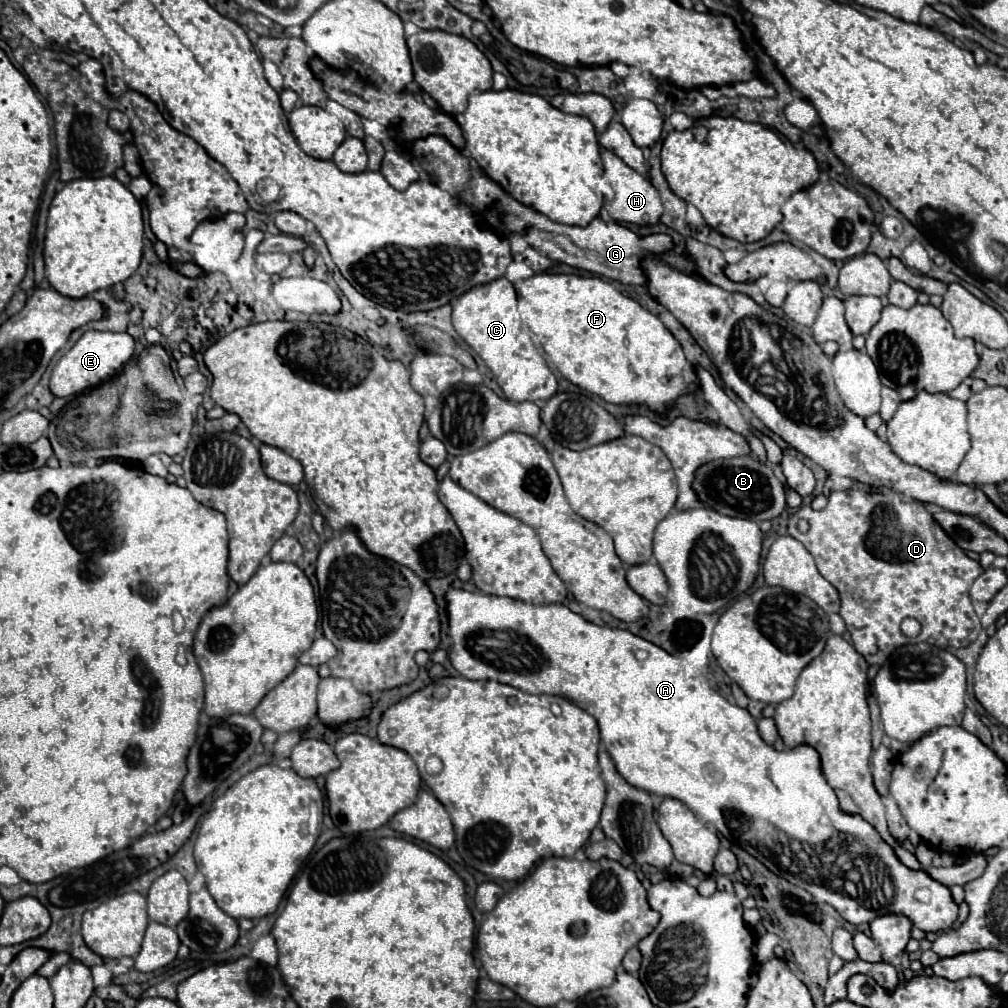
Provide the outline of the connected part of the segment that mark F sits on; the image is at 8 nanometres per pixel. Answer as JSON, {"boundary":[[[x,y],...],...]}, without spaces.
{"boundary":[[[534,274],[532,278],[526,278],[526,280],[522,280],[522,282],[518,284],[518,310],[520,310],[522,320],[526,322],[526,326],[542,340],[544,352],[546,352],[548,358],[556,364],[556,368],[558,368],[572,384],[576,384],[576,386],[580,386],[582,390],[588,390],[588,392],[600,396],[600,398],[606,400],[606,402],[612,402],[612,404],[634,404],[634,402],[638,402],[638,404],[646,404],[646,406],[652,408],[654,412],[662,414],[668,406],[674,404],[674,400],[676,400],[680,394],[692,394],[692,392],[696,392],[696,388],[698,388],[696,368],[686,360],[680,342],[678,342],[678,340],[674,338],[674,334],[662,324],[662,320],[660,320],[656,314],[652,314],[652,312],[648,312],[646,308],[642,308],[636,300],[632,300],[632,298],[620,294],[612,284],[600,280],[598,276],[586,278],[586,276],[574,276],[574,274]]]}

